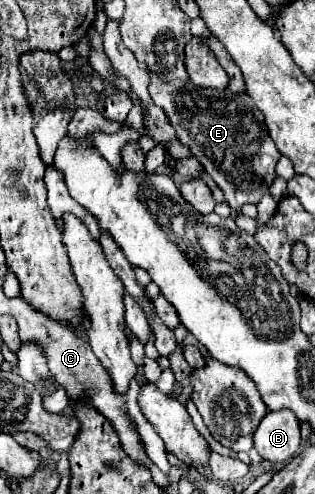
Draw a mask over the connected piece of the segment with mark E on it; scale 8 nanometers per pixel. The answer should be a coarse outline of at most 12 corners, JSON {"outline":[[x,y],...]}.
{"outline":[[149,78],[179,142],[237,212],[281,154],[245,92]]}

